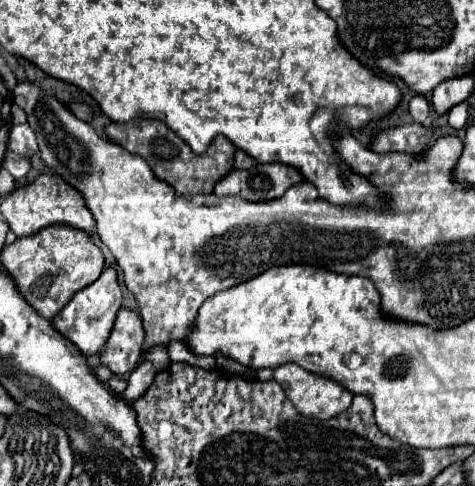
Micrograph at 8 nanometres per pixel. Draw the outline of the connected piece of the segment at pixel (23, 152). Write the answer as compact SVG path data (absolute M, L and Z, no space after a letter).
M25 123L25 125L13 125L11 133L9 133L9 141L7 141L7 149L21 155L21 157L33 157L37 153L37 141L35 141L35 133L33 129Z

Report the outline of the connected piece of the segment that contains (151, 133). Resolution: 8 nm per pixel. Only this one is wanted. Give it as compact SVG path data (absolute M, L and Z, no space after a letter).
M141 117L141 119L133 119L131 123L109 123L105 127L105 133L113 143L119 143L129 153L141 155L149 163L149 167L155 169L157 177L165 179L169 185L175 187L175 195L185 195L187 181L191 183L191 197L195 197L197 193L213 193L215 183L233 171L233 155L237 149L223 135L215 137L207 153L195 155L189 149L189 145L159 119Z

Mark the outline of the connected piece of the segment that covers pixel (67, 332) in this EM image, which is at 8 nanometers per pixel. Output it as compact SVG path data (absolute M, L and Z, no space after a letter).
M107 265L103 269L101 277L93 285L79 291L77 297L73 297L69 301L69 305L65 305L65 309L53 319L53 327L57 327L57 331L61 331L61 335L65 335L69 341L73 341L81 349L81 353L93 355L103 349L121 305L123 305L123 293L121 293L121 287L117 281L117 271L115 271L115 267Z

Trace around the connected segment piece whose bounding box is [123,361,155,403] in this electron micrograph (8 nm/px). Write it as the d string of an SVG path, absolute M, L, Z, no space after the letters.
M141 361L141 365L131 373L129 385L127 385L127 389L123 391L123 397L125 397L129 403L133 403L137 397L141 397L141 395L149 389L149 385L153 383L153 379L155 379L155 369L153 369L153 365L149 365L149 361Z

